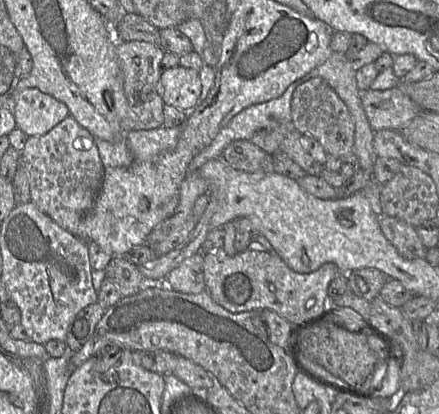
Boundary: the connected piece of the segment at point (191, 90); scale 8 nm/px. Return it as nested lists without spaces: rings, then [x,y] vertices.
[[[181,65],[162,71],[160,95],[165,104],[190,112],[199,103],[201,92],[199,71]]]

